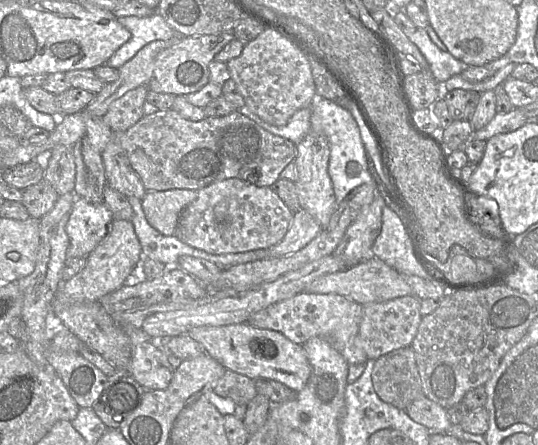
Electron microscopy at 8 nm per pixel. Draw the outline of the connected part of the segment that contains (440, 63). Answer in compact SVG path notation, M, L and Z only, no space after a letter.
M417 28L408 38L418 47L438 83L446 82L452 76L461 74L469 67L468 64L457 60L449 52L441 51L432 42L425 29Z

